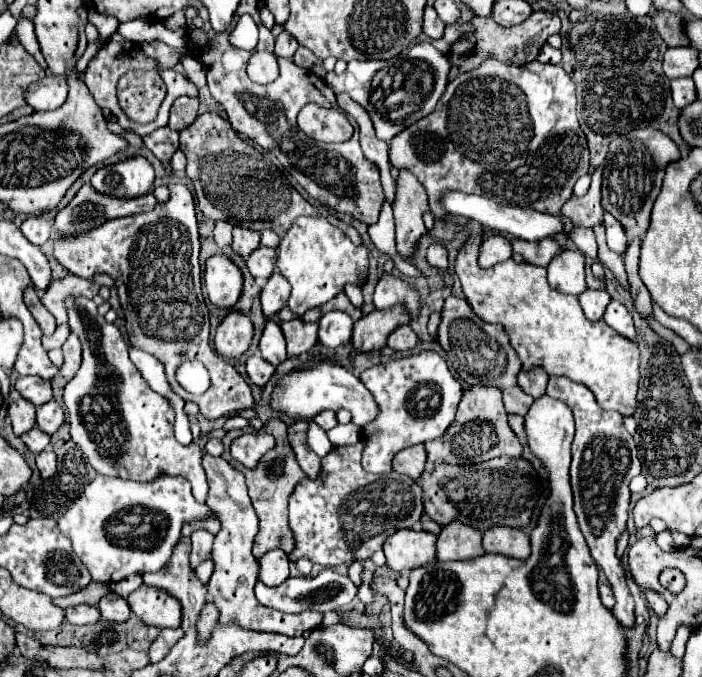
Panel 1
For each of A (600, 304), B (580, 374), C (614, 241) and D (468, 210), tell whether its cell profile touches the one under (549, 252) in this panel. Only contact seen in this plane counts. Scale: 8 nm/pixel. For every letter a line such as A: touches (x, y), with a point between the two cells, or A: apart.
A: apart
B: touches (535, 264)
C: apart
D: touches (524, 238)

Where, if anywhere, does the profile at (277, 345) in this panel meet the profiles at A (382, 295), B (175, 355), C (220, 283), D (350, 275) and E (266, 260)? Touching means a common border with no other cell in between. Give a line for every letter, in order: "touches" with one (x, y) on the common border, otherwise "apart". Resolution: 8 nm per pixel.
A: apart
B: apart
C: apart
D: apart
E: apart

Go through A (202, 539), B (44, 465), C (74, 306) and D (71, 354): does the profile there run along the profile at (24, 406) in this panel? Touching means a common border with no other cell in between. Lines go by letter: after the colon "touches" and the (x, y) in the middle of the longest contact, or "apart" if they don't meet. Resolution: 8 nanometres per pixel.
A: apart
B: apart
C: apart
D: apart

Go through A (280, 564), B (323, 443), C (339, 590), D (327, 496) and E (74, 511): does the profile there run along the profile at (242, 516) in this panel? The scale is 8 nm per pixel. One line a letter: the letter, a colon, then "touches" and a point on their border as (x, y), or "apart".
A: touches (258, 569)
B: apart
C: touches (280, 610)
D: apart
E: touches (209, 508)

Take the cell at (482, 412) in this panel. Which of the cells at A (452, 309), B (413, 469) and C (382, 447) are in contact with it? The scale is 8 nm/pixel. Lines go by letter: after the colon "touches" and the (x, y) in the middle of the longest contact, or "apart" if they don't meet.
A: touches (494, 386)
B: touches (427, 455)
C: touches (451, 422)

